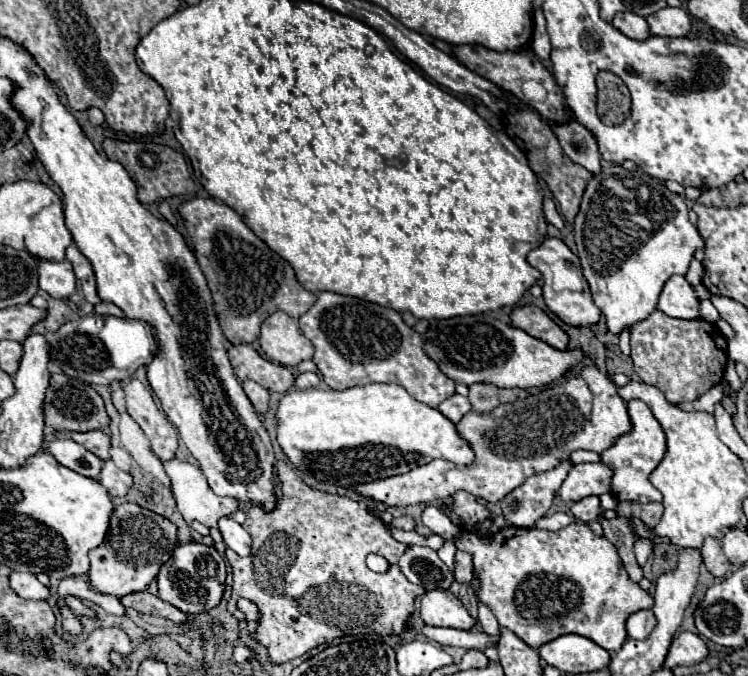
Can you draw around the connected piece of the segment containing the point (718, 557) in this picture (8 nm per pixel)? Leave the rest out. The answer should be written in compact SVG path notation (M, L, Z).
M705 538L703 548L701 548L701 556L703 556L703 564L705 568L715 576L715 578L723 578L731 572L731 564L725 558L723 550L721 550L721 542L715 538Z

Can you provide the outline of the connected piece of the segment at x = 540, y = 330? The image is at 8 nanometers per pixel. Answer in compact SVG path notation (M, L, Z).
M521 306L511 312L511 326L543 340L545 344L565 350L569 344L569 336L537 306Z

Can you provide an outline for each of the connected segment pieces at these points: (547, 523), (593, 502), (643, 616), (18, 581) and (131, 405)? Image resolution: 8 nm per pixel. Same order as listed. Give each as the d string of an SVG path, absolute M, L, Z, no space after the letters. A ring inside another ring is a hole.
M557 512L557 514L553 514L553 516L543 516L543 518L535 524L535 528L543 528L543 530L561 530L561 528L569 526L571 522L573 522L573 518L571 518L569 514Z
M587 496L579 502L575 502L571 506L571 512L577 520L581 522L593 522L599 514L601 514L601 506L599 506L599 496Z
M639 610L627 618L625 628L627 628L627 638L645 640L655 628L655 616L651 614L651 610Z
M11 572L9 574L9 586L27 600L45 600L49 598L49 588L43 586L33 574L23 572Z
M131 378L123 384L127 414L141 426L151 442L153 452L161 458L173 458L177 450L177 430L171 426L167 416L155 406L151 392L137 380Z

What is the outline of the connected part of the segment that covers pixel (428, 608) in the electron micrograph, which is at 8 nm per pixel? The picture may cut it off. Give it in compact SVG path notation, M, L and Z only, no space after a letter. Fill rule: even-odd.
M429 590L421 598L421 620L427 626L449 626L459 630L471 630L475 620L467 614L457 596L445 590Z

